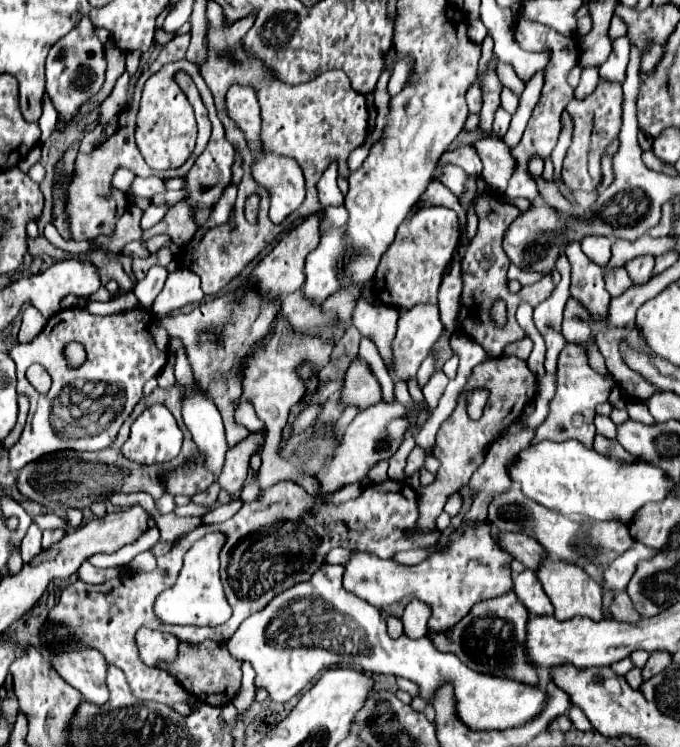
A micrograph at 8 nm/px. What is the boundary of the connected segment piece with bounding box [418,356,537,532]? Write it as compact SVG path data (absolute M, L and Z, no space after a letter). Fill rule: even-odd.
M500 356L500 358L482 362L472 370L468 382L462 388L460 398L466 398L468 394L472 394L474 390L480 390L480 388L488 390L488 402L484 406L482 416L478 420L470 420L466 408L458 404L456 410L442 422L442 426L436 434L434 456L442 462L442 466L436 474L436 480L430 486L418 488L418 514L420 514L418 530L432 532L436 528L434 520L442 512L448 496L470 482L476 468L484 462L488 444L496 438L496 434L504 432L512 422L516 422L521 417L526 404L535 397L536 377L528 370L524 360L520 360L516 356ZM518 396L522 396L522 398L518 398Z

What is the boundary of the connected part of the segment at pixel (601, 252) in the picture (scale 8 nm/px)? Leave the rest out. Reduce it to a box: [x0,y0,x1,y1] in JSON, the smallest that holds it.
[582,236,612,266]

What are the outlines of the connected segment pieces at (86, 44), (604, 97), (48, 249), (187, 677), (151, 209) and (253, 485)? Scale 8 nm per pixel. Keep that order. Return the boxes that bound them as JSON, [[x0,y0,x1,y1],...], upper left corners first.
[[46,18,106,118],[562,76,622,192],[26,236,76,258],[160,642,242,706],[140,206,168,230],[241,472,261,503]]

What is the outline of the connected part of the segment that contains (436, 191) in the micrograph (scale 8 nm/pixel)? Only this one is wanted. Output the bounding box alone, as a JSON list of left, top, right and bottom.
[422,182,466,232]

